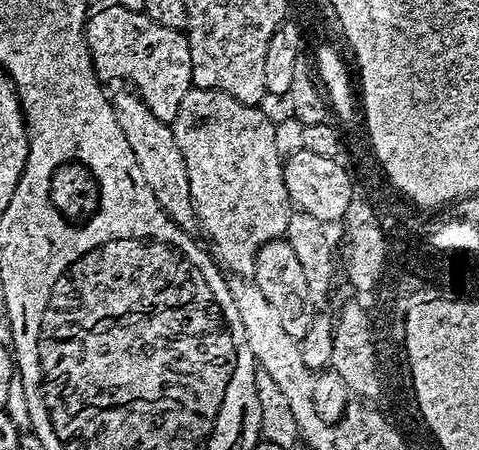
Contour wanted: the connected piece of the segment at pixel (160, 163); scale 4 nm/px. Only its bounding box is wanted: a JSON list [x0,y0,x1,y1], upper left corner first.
[109,89,194,227]

